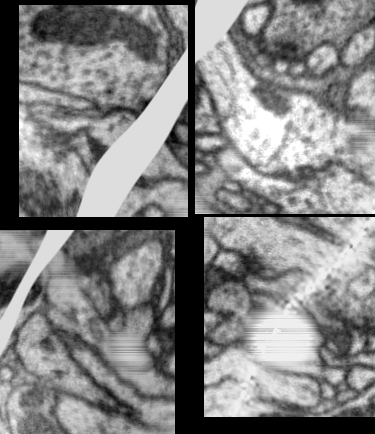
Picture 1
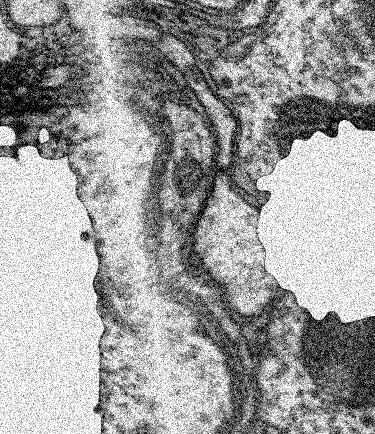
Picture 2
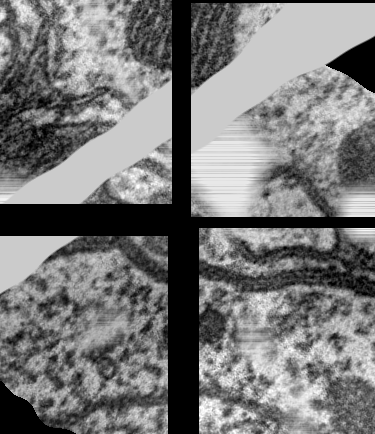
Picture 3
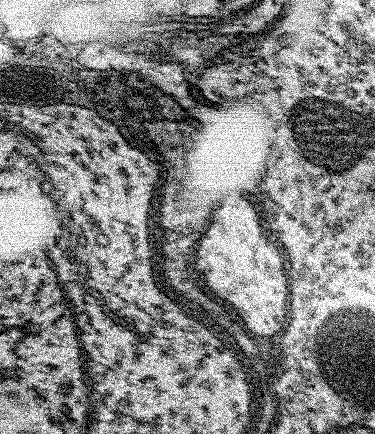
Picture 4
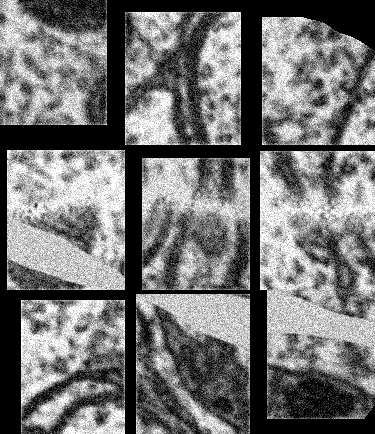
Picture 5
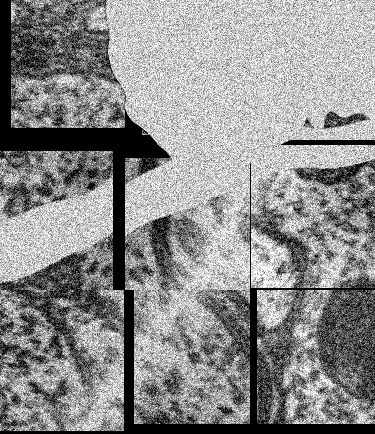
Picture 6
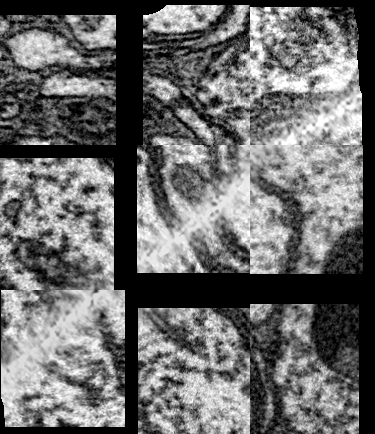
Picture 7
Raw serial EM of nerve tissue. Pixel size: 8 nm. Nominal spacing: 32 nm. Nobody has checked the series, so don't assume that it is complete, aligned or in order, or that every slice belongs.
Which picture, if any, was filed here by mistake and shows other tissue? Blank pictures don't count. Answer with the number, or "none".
1

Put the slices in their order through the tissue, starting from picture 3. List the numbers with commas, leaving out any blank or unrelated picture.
3, 2, 7, 6, 5, 4

